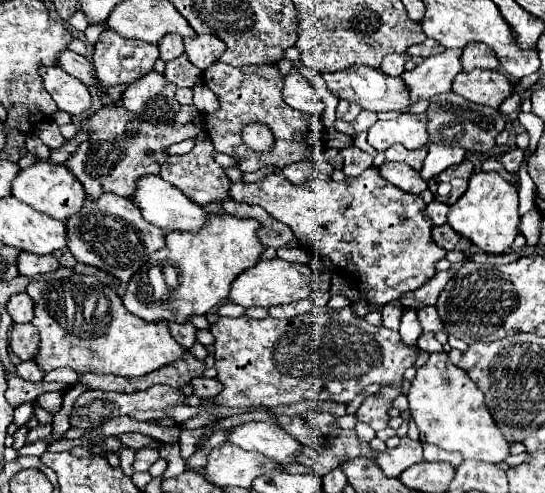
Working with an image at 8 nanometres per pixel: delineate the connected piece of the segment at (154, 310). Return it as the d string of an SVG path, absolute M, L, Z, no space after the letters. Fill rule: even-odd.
M229 214L223 216L209 216L205 228L197 234L189 232L171 232L165 236L167 244L159 252L155 252L147 264L149 266L173 266L179 274L179 288L163 300L163 304L137 304L137 294L131 298L131 290L123 296L123 304L129 312L135 316L143 318L145 322L189 322L191 316L197 314L207 314L215 306L223 304L229 298L229 290L233 280L251 268L257 260L259 254L263 252L263 246L259 244L259 238L255 236L255 230L259 224L251 218L241 220Z

